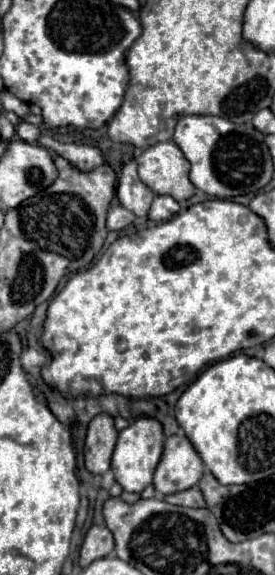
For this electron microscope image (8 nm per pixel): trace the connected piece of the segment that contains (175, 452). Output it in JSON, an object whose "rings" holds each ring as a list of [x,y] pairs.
{"rings":[[[178,433],[164,441],[160,463],[154,471],[154,487],[158,495],[172,495],[198,485],[204,463],[196,455],[188,437]]]}

